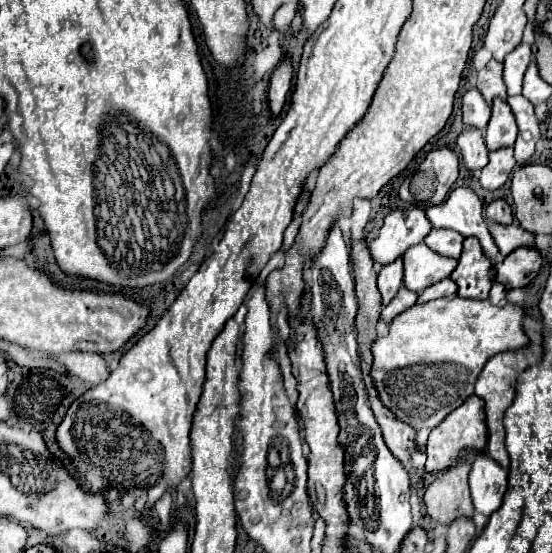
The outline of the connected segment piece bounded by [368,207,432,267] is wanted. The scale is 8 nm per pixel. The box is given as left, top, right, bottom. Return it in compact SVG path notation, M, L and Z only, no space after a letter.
M418 207L410 209L396 209L386 215L384 225L380 227L378 239L374 239L368 249L380 267L394 263L394 259L402 257L410 247L424 241L430 233L430 221L426 213Z

